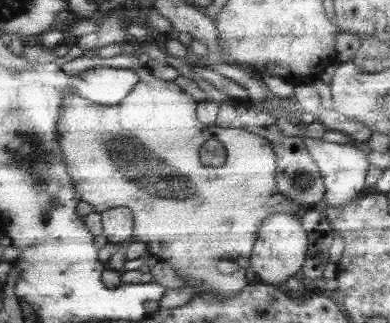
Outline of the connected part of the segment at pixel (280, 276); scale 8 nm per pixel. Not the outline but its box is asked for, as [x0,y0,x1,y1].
[252,212,310,284]

